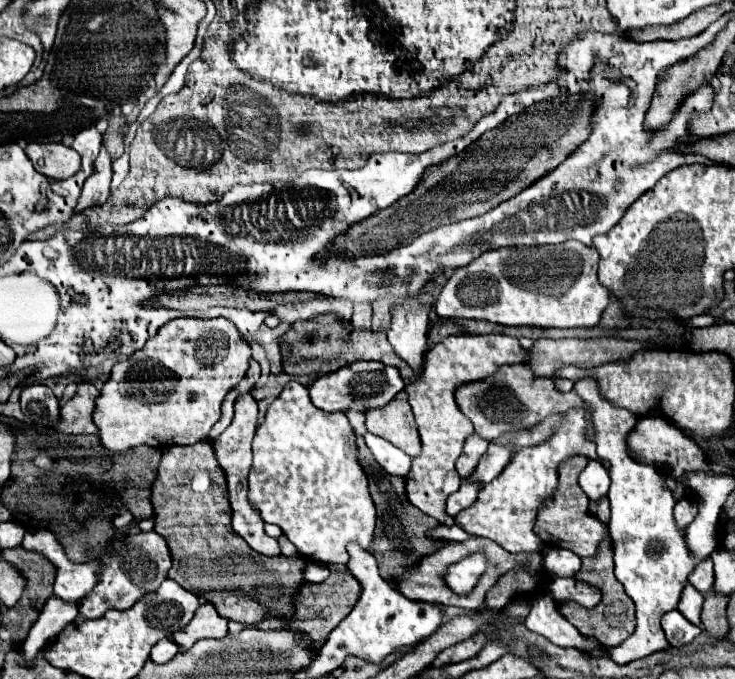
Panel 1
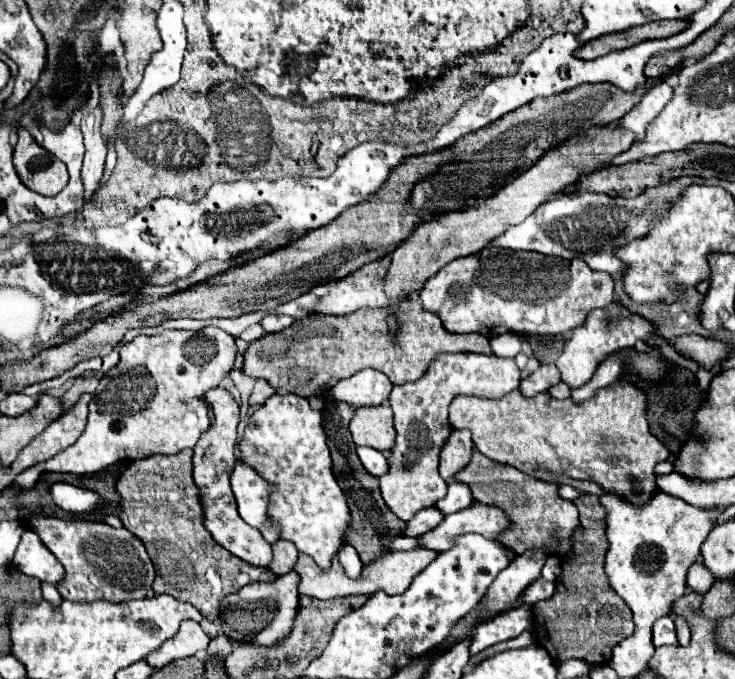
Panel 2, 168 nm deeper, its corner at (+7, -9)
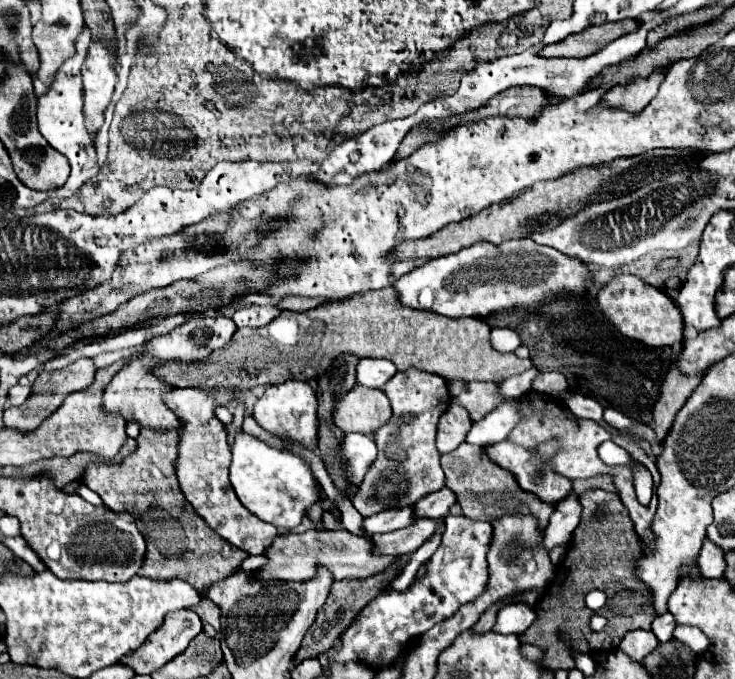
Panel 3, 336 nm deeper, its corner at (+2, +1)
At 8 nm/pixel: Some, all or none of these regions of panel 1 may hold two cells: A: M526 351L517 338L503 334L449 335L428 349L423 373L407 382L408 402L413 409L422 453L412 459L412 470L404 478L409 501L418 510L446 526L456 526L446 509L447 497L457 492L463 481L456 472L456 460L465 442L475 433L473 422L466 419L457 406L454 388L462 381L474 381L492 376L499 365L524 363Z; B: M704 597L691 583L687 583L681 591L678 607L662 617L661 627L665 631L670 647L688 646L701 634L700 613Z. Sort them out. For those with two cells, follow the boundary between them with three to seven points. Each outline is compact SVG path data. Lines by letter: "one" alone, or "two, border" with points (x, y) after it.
A: one
B: two, border (677, 607), (678, 611), (689, 621), (699, 625)

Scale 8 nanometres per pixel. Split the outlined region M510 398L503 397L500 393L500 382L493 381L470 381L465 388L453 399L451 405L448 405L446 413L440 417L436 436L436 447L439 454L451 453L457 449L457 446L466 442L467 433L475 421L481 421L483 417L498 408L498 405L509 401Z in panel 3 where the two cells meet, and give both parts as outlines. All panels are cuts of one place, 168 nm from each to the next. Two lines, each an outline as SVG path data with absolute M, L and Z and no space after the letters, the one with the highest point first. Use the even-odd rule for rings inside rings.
M470 381L457 395L456 401L467 409L473 422L481 421L483 417L498 408L498 405L509 401L500 393L500 382Z
M454 398L451 405L448 405L447 412L440 417L436 436L439 454L451 453L461 443L466 442L467 433L473 423L467 409L459 405Z

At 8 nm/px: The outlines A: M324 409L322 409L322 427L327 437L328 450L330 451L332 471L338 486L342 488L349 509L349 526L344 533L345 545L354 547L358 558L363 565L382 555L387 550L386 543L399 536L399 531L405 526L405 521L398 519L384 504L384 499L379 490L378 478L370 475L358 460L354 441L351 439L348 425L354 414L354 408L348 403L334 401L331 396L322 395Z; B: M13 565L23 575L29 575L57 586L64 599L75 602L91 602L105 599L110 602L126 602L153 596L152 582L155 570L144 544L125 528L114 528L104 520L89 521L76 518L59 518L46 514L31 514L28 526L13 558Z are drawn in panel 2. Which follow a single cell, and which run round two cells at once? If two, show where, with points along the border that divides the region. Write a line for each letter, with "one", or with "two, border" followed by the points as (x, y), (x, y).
A: one
B: two, border (26, 529), (31, 530), (61, 564), (64, 573), (57, 586)

